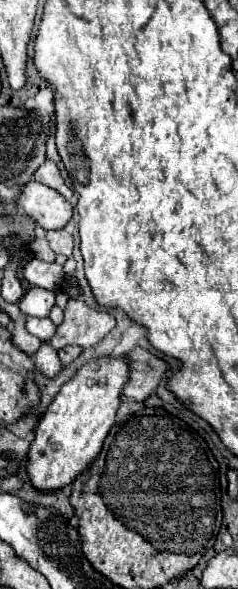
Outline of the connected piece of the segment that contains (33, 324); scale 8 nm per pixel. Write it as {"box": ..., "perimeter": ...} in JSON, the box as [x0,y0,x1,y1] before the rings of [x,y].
{"box":[25,318,55,340],"perimeter":[[[27,318],[25,322],[25,328],[29,334],[37,336],[39,340],[49,340],[53,334],[55,334],[55,324],[49,320],[49,318]]]}

